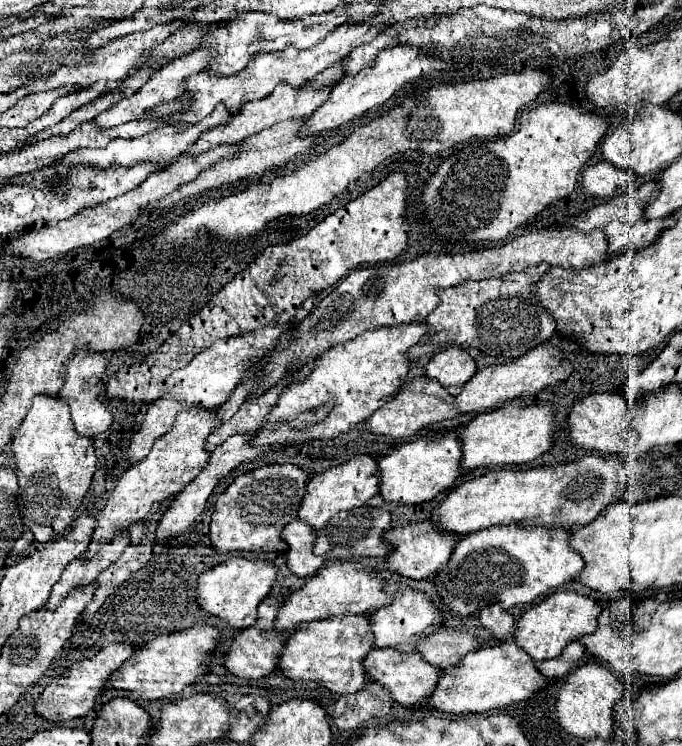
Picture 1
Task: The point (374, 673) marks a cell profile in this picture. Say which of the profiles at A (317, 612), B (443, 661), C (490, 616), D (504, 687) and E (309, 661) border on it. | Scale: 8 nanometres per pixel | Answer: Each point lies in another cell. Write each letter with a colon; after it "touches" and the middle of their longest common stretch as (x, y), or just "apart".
A: apart
B: touches (425, 660)
C: apart
D: touches (433, 689)
E: touches (362, 664)

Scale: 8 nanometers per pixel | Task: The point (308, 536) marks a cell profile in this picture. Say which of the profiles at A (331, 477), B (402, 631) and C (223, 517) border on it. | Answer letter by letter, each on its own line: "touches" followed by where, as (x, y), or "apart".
A: touches (307, 524)
B: apart
C: touches (281, 533)

